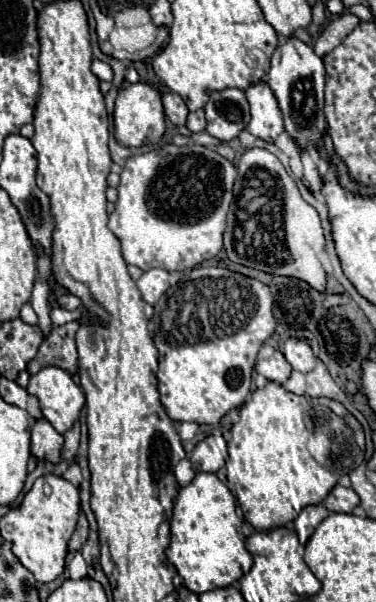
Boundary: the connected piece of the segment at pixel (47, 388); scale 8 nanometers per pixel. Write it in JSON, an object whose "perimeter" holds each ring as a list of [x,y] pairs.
{"perimeter":[[[55,366],[41,368],[31,376],[27,392],[39,398],[43,416],[59,434],[65,434],[77,422],[85,404],[85,394],[81,394],[83,390],[65,370]]]}

